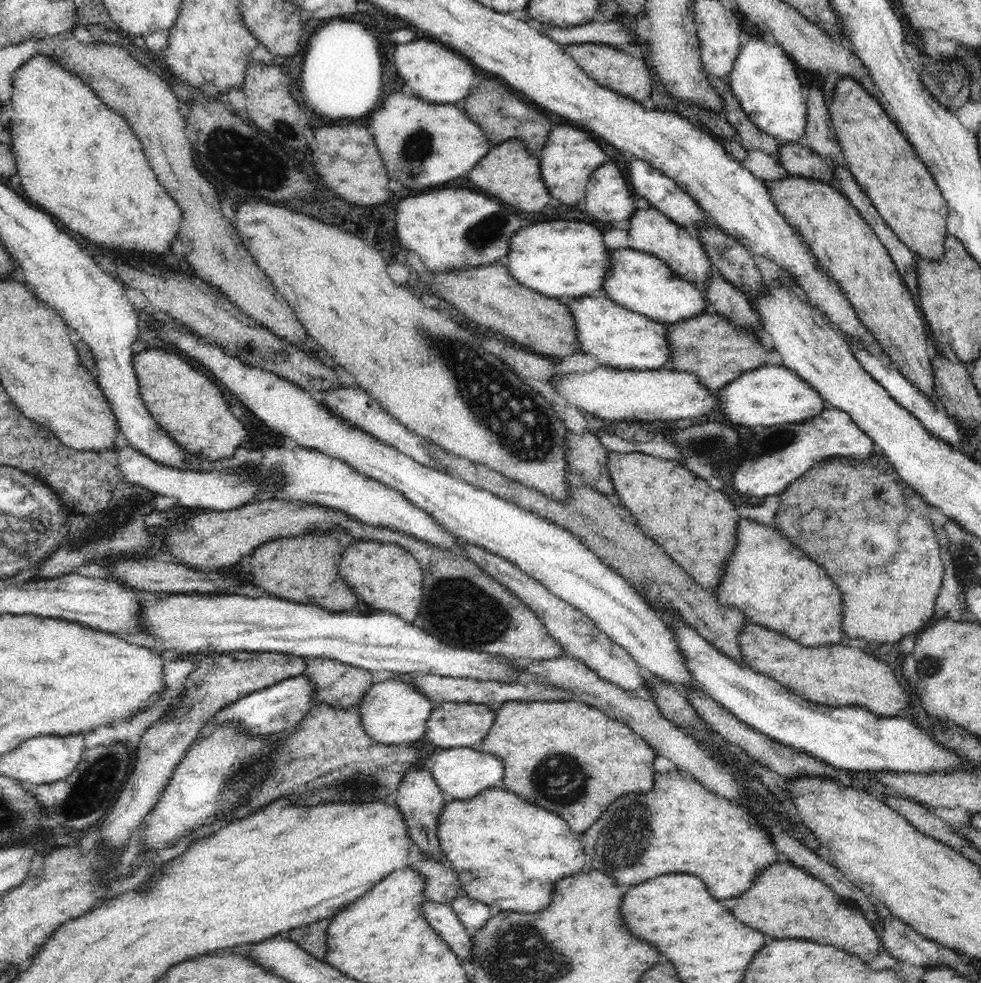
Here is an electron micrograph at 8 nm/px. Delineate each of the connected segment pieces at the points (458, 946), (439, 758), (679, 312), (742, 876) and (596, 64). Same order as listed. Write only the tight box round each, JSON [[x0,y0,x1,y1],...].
[[422,899,472,961],[431,748,505,800],[601,247,708,326],[582,771,779,900],[563,43,652,103]]

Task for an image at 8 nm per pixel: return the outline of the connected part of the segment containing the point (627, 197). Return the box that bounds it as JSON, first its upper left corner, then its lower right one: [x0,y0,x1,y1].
[586,162,637,222]

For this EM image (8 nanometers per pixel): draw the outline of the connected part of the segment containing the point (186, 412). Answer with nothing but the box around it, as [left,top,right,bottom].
[133,347,248,462]

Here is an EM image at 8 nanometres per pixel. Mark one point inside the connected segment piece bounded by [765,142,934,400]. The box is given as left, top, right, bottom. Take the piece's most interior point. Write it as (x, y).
(847, 249)

